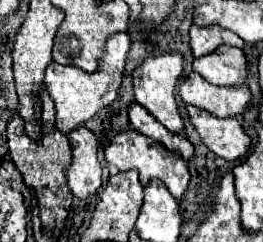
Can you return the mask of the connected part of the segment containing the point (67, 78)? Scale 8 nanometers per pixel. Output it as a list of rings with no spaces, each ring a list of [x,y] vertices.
[[[114,34],[106,42],[106,54],[104,54],[104,60],[102,60],[102,66],[100,66],[98,72],[88,74],[82,68],[62,66],[58,62],[52,62],[46,68],[44,88],[50,94],[50,98],[54,100],[54,106],[56,106],[56,128],[62,134],[70,134],[74,128],[78,128],[84,122],[88,122],[92,116],[96,116],[102,108],[110,106],[118,98],[128,50],[130,50],[128,34]]]

